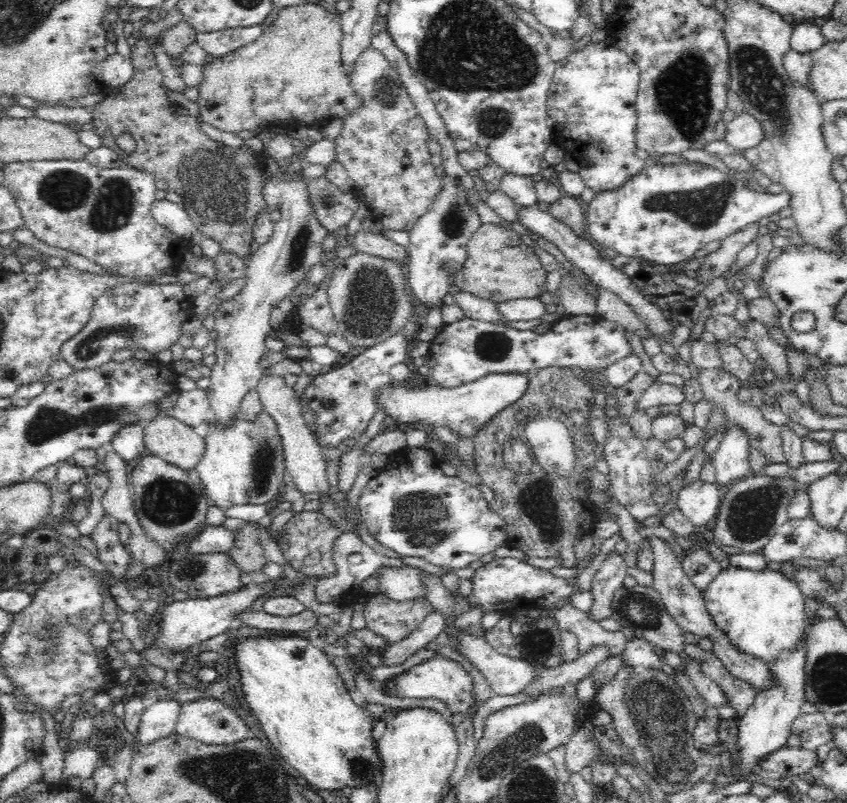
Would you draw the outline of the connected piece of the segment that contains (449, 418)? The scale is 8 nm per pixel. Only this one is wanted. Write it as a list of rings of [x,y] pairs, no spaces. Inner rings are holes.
[[[492,374],[462,384],[458,388],[426,386],[425,384],[392,386],[380,388],[378,409],[394,419],[398,427],[412,427],[415,423],[432,425],[435,428],[444,426],[456,432],[462,438],[474,438],[490,420],[503,408],[510,407],[528,390],[531,375]]]

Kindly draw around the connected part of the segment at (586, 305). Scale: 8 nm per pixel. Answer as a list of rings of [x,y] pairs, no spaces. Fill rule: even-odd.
[[[573,274],[562,275],[557,293],[560,296],[558,302],[563,305],[567,315],[599,316],[596,312],[596,298],[583,291],[583,286]]]

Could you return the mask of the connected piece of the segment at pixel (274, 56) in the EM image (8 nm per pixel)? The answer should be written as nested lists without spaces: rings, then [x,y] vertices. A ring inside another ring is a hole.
[[[318,4],[290,6],[278,12],[278,18],[250,44],[206,62],[204,80],[198,86],[199,118],[224,132],[266,128],[272,121],[280,121],[293,129],[299,126],[324,125],[331,119],[350,114],[361,105],[361,98],[351,87],[351,80],[341,59],[343,38],[341,16],[327,12]]]

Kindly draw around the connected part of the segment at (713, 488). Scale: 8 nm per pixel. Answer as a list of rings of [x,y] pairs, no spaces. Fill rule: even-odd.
[[[698,477],[678,492],[678,509],[700,532],[712,524],[721,504],[723,490],[715,483],[709,484]]]

